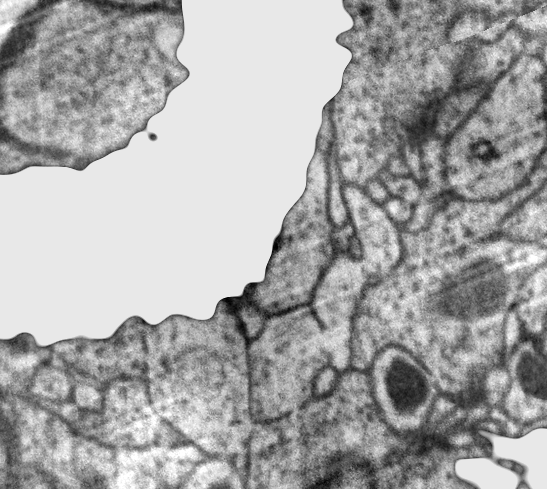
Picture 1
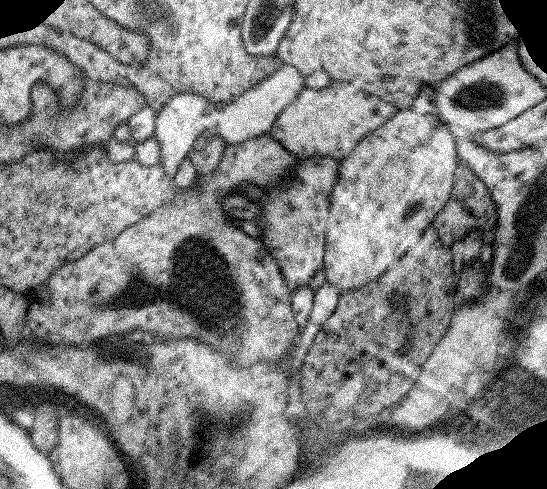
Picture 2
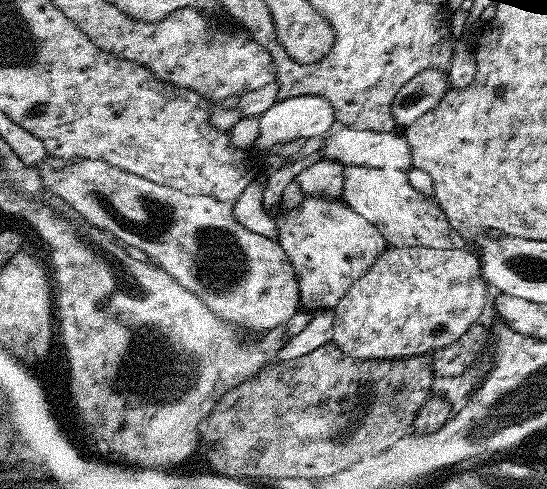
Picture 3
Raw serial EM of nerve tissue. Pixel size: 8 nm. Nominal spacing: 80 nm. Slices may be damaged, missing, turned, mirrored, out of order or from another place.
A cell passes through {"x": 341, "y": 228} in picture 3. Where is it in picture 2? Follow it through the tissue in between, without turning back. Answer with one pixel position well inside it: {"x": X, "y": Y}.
{"x": 294, "y": 222}

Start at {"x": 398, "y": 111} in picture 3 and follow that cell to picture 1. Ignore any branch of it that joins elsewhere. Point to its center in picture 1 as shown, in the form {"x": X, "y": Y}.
{"x": 402, "y": 392}

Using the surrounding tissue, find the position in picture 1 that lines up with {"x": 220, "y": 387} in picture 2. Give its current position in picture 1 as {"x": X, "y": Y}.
{"x": 125, "y": 129}

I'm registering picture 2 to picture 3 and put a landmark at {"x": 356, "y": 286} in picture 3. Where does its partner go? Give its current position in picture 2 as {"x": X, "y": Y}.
{"x": 330, "y": 225}

